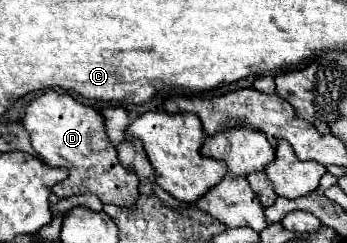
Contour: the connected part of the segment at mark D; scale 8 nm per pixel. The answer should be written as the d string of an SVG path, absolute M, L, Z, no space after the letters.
M46 91L44 95L34 97L24 107L22 125L30 133L32 147L44 163L66 167L70 171L70 175L64 181L52 187L52 193L58 199L94 193L102 203L114 203L126 207L132 207L132 203L138 199L140 181L136 179L136 173L126 171L120 165L116 149L108 143L104 131L104 119L96 109L76 101L68 93Z

